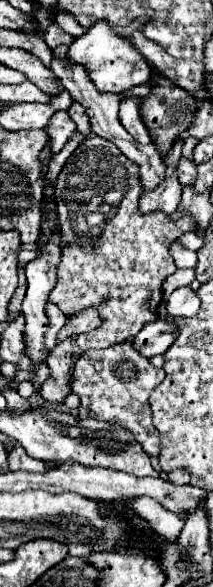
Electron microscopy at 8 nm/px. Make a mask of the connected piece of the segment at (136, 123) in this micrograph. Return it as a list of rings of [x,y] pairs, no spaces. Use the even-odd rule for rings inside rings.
[[[127,98],[121,102],[121,110],[119,110],[119,120],[125,126],[125,130],[139,142],[139,144],[149,144],[151,136],[147,126],[143,124],[141,116],[139,116],[139,98]]]

